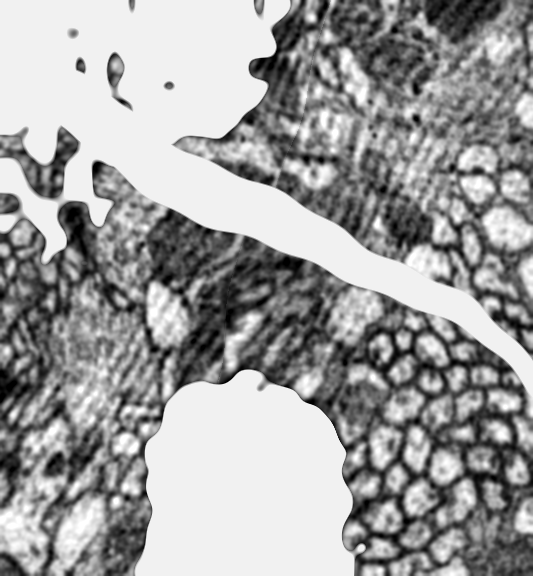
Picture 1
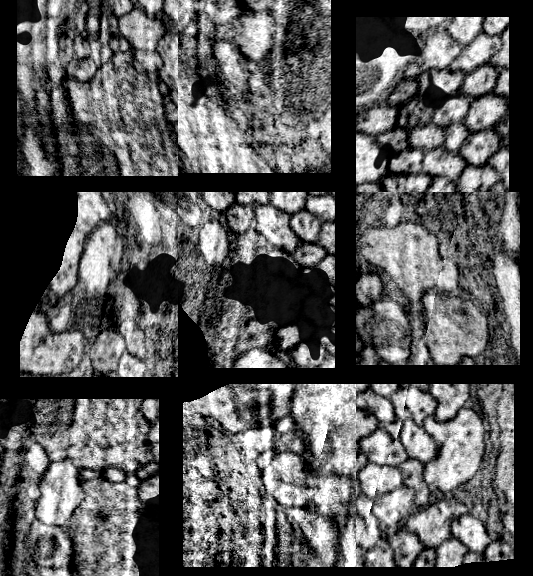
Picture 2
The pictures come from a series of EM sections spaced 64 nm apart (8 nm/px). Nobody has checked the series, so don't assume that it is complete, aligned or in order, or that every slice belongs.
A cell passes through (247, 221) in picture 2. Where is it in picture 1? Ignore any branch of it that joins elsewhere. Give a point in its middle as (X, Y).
(493, 495)

